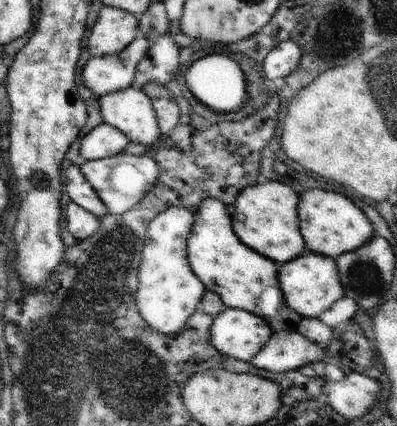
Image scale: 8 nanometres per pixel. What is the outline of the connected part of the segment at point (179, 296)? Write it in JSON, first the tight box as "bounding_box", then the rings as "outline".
{"bounding_box":[135,207,207,335],"outline":[[[170,207],[152,219],[145,234],[135,301],[141,317],[154,330],[165,335],[177,335],[184,328],[207,291],[204,283],[193,273],[188,260],[187,242],[194,221],[194,211]]]}

